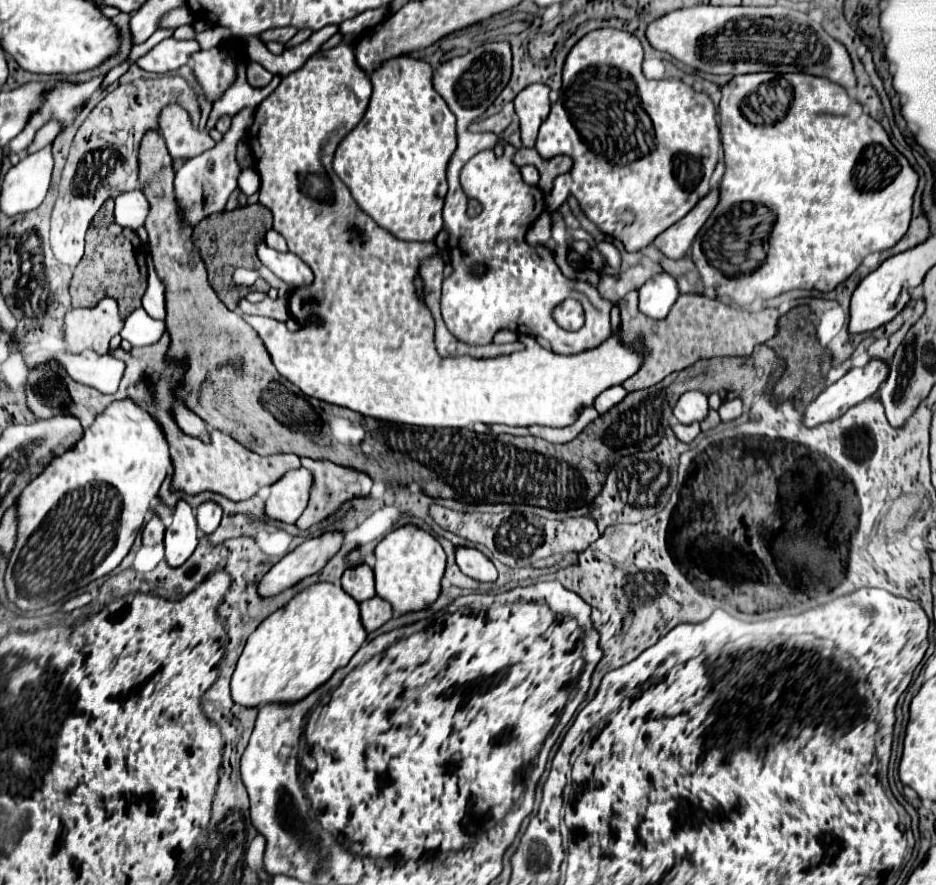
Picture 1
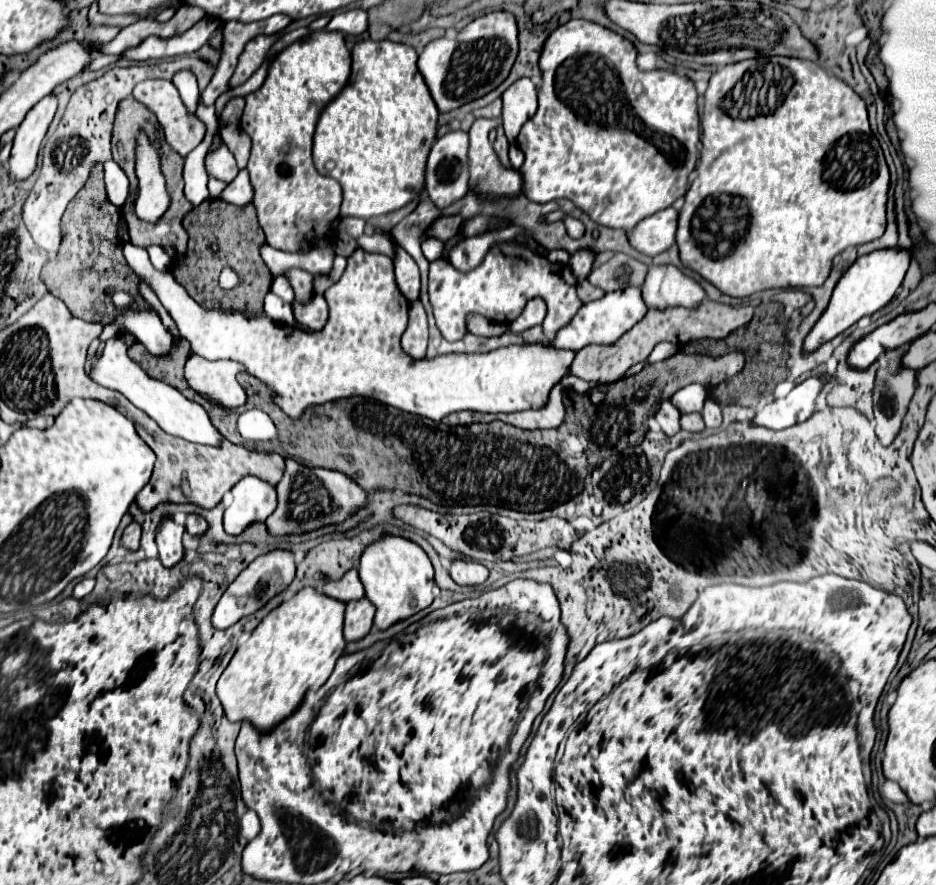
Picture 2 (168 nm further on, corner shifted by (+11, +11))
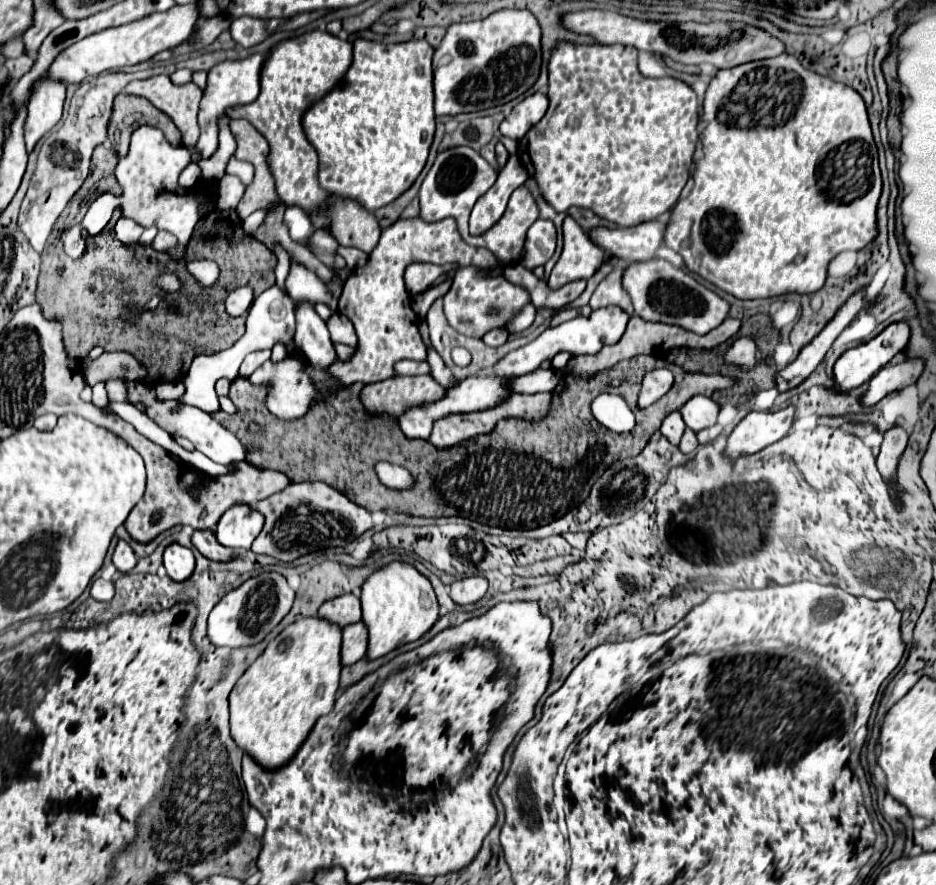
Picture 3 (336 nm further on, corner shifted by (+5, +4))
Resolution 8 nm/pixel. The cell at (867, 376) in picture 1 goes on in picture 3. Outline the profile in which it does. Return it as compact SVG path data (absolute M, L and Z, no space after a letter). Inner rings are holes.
M788 405L780 411L752 411L748 413L738 427L728 437L726 455L738 457L738 455L750 455L766 445L776 443L782 439L794 425L794 413L796 407Z

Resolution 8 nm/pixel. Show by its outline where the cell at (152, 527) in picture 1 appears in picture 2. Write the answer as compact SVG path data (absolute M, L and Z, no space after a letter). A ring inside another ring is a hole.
M132 522L130 526L124 528L124 534L122 534L122 538L120 538L120 544L126 546L128 550L138 550L138 546L140 546L140 536L142 536L140 524Z

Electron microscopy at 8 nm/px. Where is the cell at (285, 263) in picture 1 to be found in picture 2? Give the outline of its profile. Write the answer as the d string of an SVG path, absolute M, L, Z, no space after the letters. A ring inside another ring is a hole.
M294 268L294 270L288 270L286 272L292 288L294 288L294 302L302 302L306 304L312 296L314 296L314 278L312 274L308 274L306 270L300 270L300 268Z

